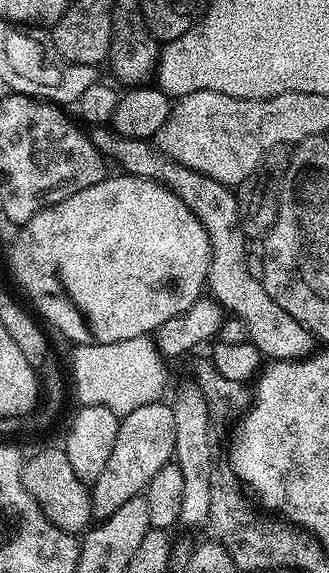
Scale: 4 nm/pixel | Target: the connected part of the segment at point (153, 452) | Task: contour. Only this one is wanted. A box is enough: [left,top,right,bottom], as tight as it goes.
[89,401,175,521]

